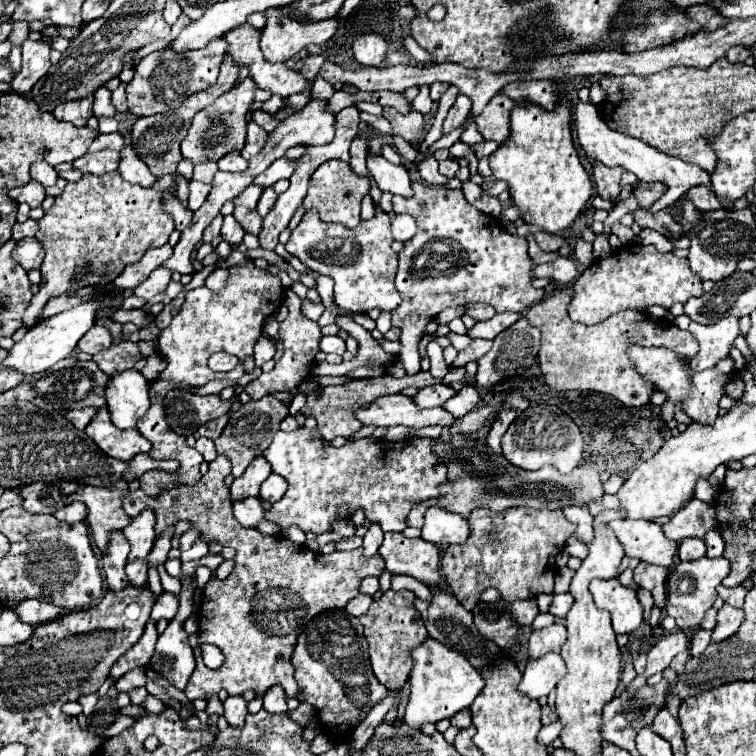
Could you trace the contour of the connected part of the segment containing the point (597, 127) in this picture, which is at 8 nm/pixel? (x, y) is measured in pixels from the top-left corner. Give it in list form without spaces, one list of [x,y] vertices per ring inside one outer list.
[[[572,99],[570,105],[574,107],[572,111],[572,117],[576,117],[576,131],[578,131],[578,141],[580,145],[584,147],[590,163],[592,161],[600,161],[604,165],[620,165],[624,167],[626,171],[634,173],[640,181],[662,181],[668,185],[669,190],[666,195],[663,195],[660,200],[657,200],[649,208],[652,213],[658,212],[660,209],[672,205],[678,197],[682,197],[692,185],[706,185],[710,187],[710,175],[702,169],[698,169],[698,165],[692,165],[692,163],[686,163],[678,157],[670,157],[658,149],[654,149],[652,145],[646,145],[642,139],[636,139],[636,137],[630,137],[630,135],[624,135],[624,133],[618,133],[618,131],[612,131],[600,117],[598,109],[592,105],[592,103],[584,103],[580,99]]]

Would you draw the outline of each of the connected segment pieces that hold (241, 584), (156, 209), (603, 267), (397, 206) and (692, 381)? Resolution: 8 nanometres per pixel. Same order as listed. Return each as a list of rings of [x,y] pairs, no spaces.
[[[218,455],[210,463],[208,473],[202,475],[200,481],[194,483],[194,485],[176,485],[174,489],[162,489],[162,495],[158,495],[158,497],[146,497],[146,493],[142,493],[142,489],[138,489],[134,493],[128,493],[124,497],[124,511],[128,515],[136,515],[144,509],[154,511],[156,533],[158,535],[162,531],[166,531],[168,527],[174,527],[178,521],[190,521],[192,529],[196,529],[200,533],[200,539],[204,543],[220,543],[220,545],[232,547],[236,551],[234,571],[224,581],[220,581],[218,577],[212,577],[206,583],[206,587],[202,591],[198,611],[196,611],[200,643],[212,643],[212,645],[220,647],[220,651],[226,657],[224,665],[220,669],[214,669],[214,671],[208,669],[202,661],[200,645],[198,645],[194,649],[196,669],[194,669],[184,693],[190,701],[194,701],[198,697],[204,697],[206,693],[216,695],[220,689],[226,689],[228,695],[236,695],[236,693],[244,693],[248,689],[256,689],[258,697],[262,697],[268,687],[282,685],[284,691],[286,691],[286,697],[300,697],[302,691],[298,689],[296,679],[292,675],[290,655],[294,651],[296,637],[302,631],[302,625],[306,625],[316,613],[320,613],[324,609],[332,609],[334,603],[336,603],[336,609],[344,609],[346,603],[358,595],[358,585],[362,581],[360,569],[372,569],[372,575],[378,577],[384,569],[384,561],[382,561],[380,555],[364,559],[362,549],[334,551],[330,555],[314,553],[306,545],[296,545],[296,543],[288,541],[284,535],[280,535],[280,537],[264,535],[256,529],[246,529],[246,527],[238,525],[238,521],[234,521],[234,515],[232,515],[232,499],[230,499],[228,487],[224,485],[226,475],[230,475],[230,461],[222,455]]]
[[[118,171],[108,175],[82,175],[80,181],[68,183],[64,193],[54,199],[54,205],[38,219],[40,231],[36,239],[42,243],[46,257],[40,267],[40,291],[32,297],[22,321],[24,327],[36,325],[42,307],[50,297],[96,283],[110,283],[122,273],[128,263],[136,263],[144,251],[168,242],[174,221],[160,207],[162,191],[176,187],[174,177],[160,177],[152,189],[128,183]]]
[[[626,243],[612,251],[606,259],[596,259],[586,267],[576,283],[576,295],[568,307],[570,319],[586,325],[600,323],[602,319],[624,311],[644,311],[650,305],[670,309],[674,303],[686,303],[690,297],[702,297],[702,279],[692,273],[688,259],[676,257],[672,251],[660,253],[654,245]]]
[[[420,181],[412,183],[414,195],[410,199],[406,197],[394,197],[394,211],[396,213],[410,213],[418,223],[418,233],[404,243],[402,251],[398,253],[400,265],[394,279],[394,285],[398,293],[402,295],[402,303],[392,311],[392,325],[402,329],[400,335],[400,361],[406,369],[406,375],[420,373],[420,355],[418,355],[418,343],[424,335],[424,327],[428,321],[432,321],[440,311],[448,307],[464,307],[468,303],[488,303],[496,309],[496,313],[526,313],[530,305],[538,303],[544,297],[544,289],[532,287],[532,259],[528,255],[528,241],[524,237],[510,235],[502,223],[478,211],[474,205],[470,205],[462,193],[462,189],[446,189],[446,187],[430,187]]]
[[[630,345],[626,349],[630,361],[634,363],[636,371],[646,379],[652,381],[656,385],[658,391],[662,391],[668,399],[666,403],[662,403],[662,419],[670,421],[674,419],[674,409],[682,407],[682,411],[692,417],[696,423],[712,423],[718,417],[718,401],[724,395],[724,387],[726,383],[734,377],[736,369],[734,369],[734,359],[732,357],[724,357],[722,361],[718,361],[718,365],[714,365],[714,369],[696,373],[690,369],[690,365],[686,361],[682,361],[672,349],[668,347],[638,347],[638,345]]]

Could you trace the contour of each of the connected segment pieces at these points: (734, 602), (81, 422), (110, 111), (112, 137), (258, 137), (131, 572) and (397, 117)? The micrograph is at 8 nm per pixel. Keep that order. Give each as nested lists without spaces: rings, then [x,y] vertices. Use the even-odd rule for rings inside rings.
[[[720,585],[718,587],[718,595],[732,607],[742,607],[744,605],[744,597],[746,597],[746,587],[744,585],[738,585],[738,587],[724,587]]]
[[[84,407],[84,409],[68,411],[64,417],[66,417],[76,429],[84,429],[84,427],[94,419],[94,413],[98,413],[98,407]]]
[[[104,87],[96,89],[96,93],[94,93],[94,117],[96,119],[104,119],[104,117],[112,119],[112,117],[116,117],[116,109],[114,109],[114,105],[110,101],[110,91],[104,89]]]
[[[110,133],[110,135],[98,135],[92,143],[90,143],[90,153],[102,151],[102,149],[114,149],[120,151],[124,147],[124,139],[120,133]]]
[[[250,119],[248,121],[248,141],[242,149],[242,157],[250,161],[264,149],[264,145],[266,145],[266,131],[258,123],[254,123],[254,119]]]
[[[130,561],[130,563],[126,565],[126,575],[128,575],[130,583],[132,583],[134,587],[138,587],[138,589],[140,589],[140,587],[146,587],[146,581],[148,581],[146,571],[148,571],[146,561]]]
[[[384,109],[384,117],[392,123],[394,135],[400,135],[402,139],[406,139],[412,145],[418,145],[422,141],[422,137],[426,135],[424,115],[420,115],[414,109],[406,115],[398,113],[396,109]]]

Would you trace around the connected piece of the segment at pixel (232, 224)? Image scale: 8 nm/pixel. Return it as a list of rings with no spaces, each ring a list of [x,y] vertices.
[[[226,215],[224,225],[222,225],[222,239],[226,243],[238,247],[242,243],[242,237],[244,237],[244,229],[240,227],[240,223],[232,215]]]

